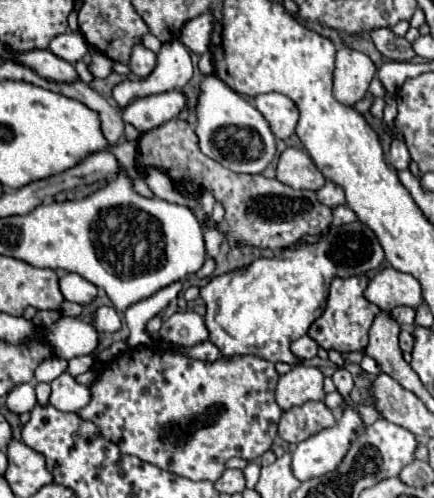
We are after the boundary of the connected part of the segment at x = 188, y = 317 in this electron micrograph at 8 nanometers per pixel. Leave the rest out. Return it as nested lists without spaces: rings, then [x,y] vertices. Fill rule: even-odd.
[[[175,312],[163,322],[159,336],[175,346],[191,348],[193,344],[205,342],[209,338],[209,330],[205,328],[205,318],[197,312]]]

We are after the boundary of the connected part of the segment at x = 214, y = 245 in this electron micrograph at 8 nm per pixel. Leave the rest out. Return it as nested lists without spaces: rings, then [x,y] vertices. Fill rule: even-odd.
[[[209,220],[207,224],[205,224],[205,230],[203,230],[203,234],[205,234],[205,246],[207,246],[207,254],[211,256],[211,258],[215,258],[217,254],[219,254],[219,246],[221,246],[221,242],[225,240],[225,236],[223,236],[223,232]]]

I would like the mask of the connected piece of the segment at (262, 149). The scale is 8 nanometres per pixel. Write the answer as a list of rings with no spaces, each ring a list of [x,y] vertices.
[[[213,74],[205,76],[201,82],[195,134],[199,138],[201,152],[233,172],[259,174],[275,156],[275,138],[259,110]]]

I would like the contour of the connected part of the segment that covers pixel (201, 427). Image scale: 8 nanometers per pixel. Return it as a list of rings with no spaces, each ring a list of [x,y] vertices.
[[[141,348],[141,350],[127,350],[121,356],[115,358],[115,366],[109,366],[103,370],[103,374],[99,376],[99,380],[95,382],[95,386],[91,388],[91,402],[79,412],[79,416],[83,420],[91,420],[99,426],[101,434],[115,442],[123,454],[131,454],[137,456],[149,464],[155,464],[163,470],[169,470],[177,476],[189,478],[189,480],[211,480],[215,482],[221,472],[225,470],[225,462],[233,456],[243,458],[247,462],[257,462],[269,448],[273,438],[277,436],[277,424],[281,418],[281,408],[275,402],[275,384],[279,374],[275,372],[275,366],[259,356],[233,356],[233,358],[219,358],[215,362],[203,362],[203,360],[189,360],[189,356],[185,356],[183,352],[173,352],[173,350],[159,350],[159,348]]]

